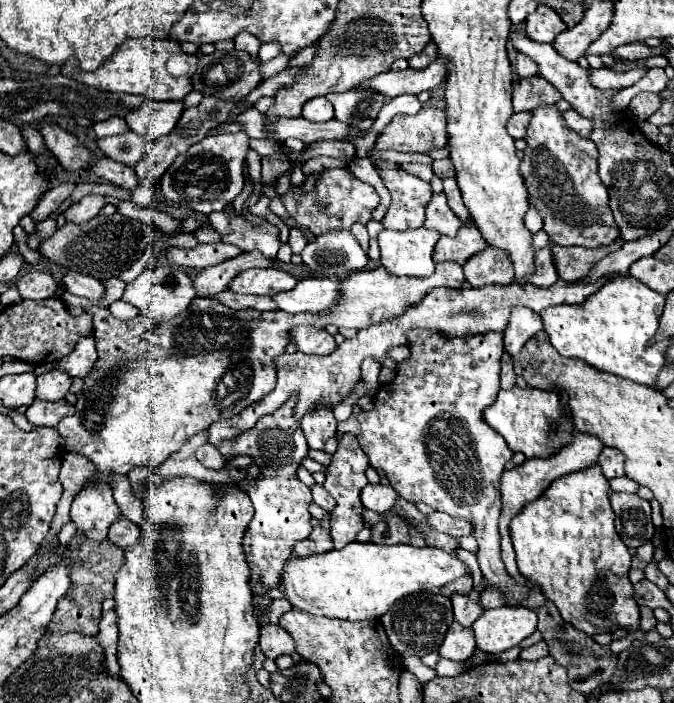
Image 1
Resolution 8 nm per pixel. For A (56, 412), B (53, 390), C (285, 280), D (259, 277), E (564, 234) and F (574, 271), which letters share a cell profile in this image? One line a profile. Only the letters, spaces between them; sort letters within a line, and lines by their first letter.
A
B
C D
E
F

